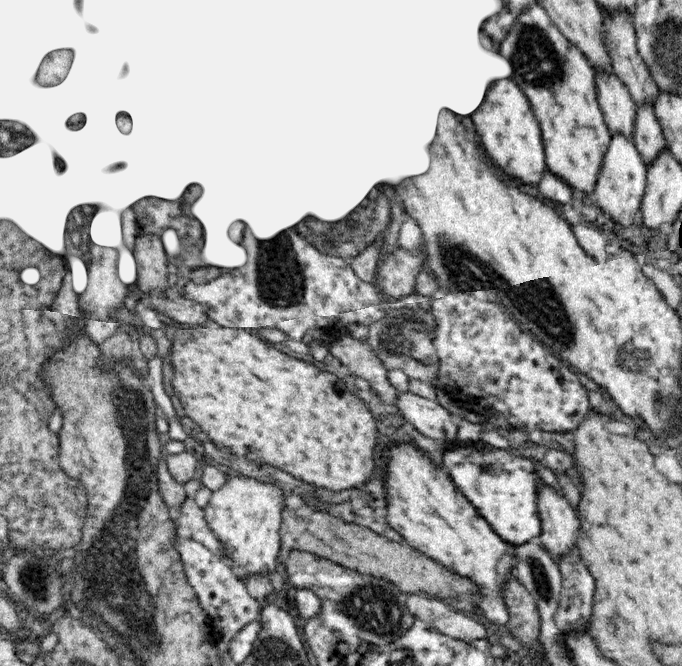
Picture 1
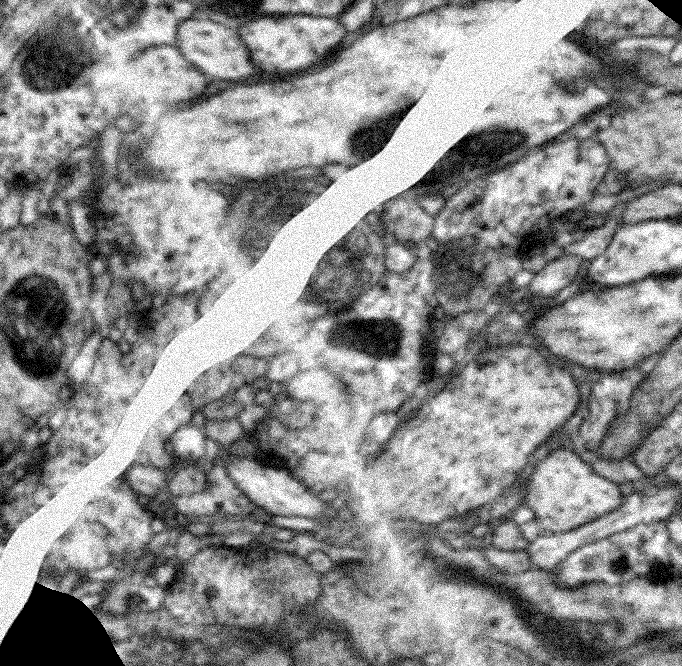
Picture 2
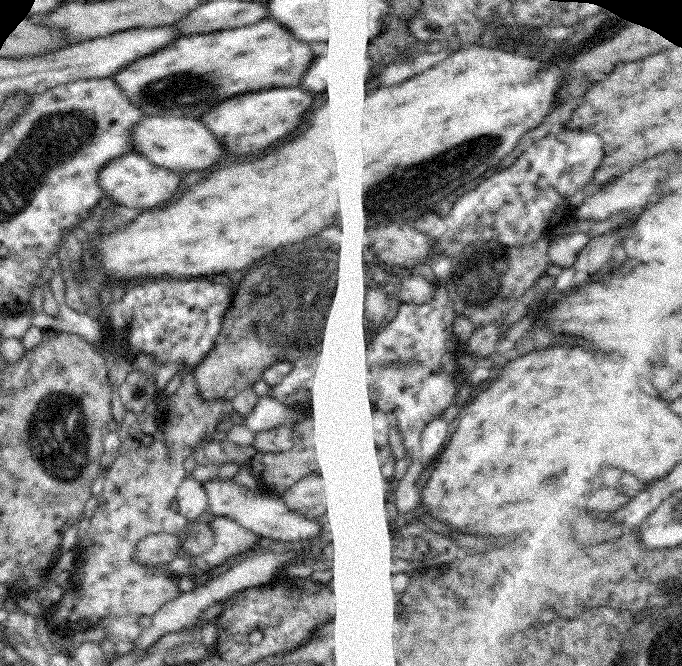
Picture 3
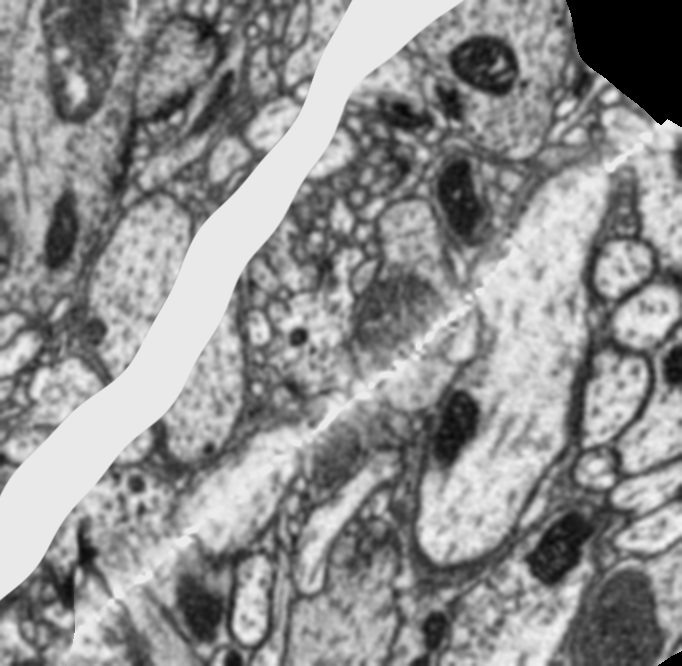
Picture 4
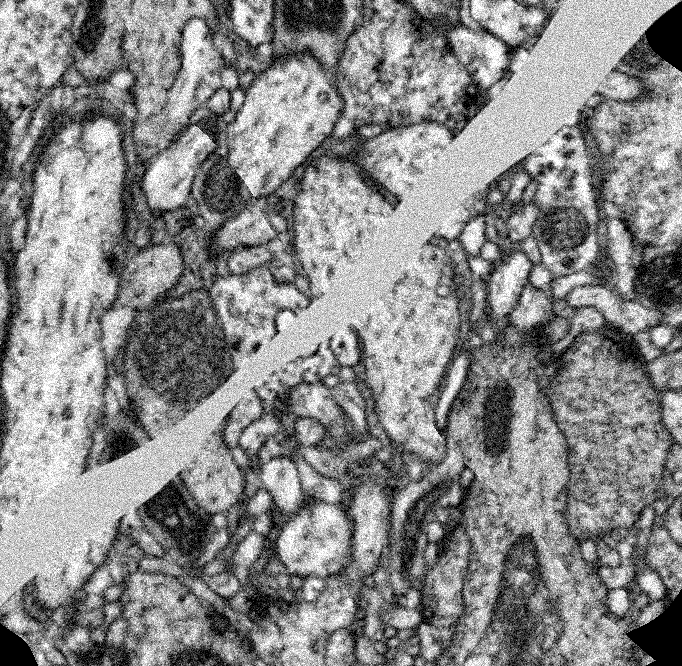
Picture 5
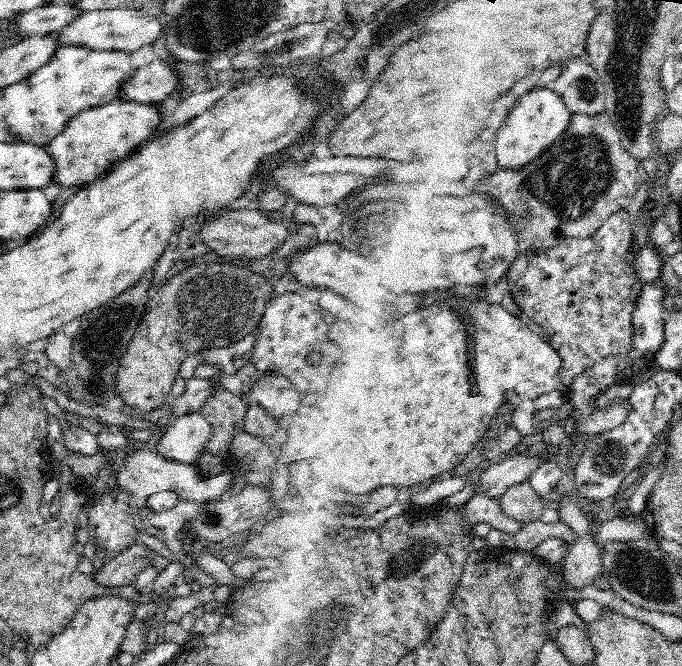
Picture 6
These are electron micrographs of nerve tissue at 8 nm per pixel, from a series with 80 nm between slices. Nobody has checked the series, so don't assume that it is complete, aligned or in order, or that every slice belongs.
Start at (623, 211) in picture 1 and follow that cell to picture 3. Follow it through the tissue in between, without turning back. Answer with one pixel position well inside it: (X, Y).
(308, 16)

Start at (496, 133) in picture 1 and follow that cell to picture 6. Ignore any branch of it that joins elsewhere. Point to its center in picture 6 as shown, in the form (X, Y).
(91, 142)

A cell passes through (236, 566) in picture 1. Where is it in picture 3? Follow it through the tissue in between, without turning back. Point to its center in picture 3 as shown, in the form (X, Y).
(644, 437)

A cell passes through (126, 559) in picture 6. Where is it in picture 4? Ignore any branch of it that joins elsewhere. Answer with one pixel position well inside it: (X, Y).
(299, 20)

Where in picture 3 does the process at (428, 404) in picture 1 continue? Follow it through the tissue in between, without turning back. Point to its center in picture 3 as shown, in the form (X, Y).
(596, 253)

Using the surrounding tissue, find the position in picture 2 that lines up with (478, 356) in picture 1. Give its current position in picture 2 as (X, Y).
(510, 217)

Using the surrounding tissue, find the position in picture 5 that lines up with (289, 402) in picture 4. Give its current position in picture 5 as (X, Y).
(274, 248)

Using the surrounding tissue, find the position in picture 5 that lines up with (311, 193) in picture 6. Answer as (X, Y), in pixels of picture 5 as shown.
(158, 209)

